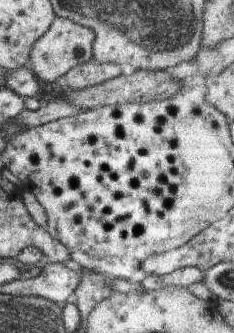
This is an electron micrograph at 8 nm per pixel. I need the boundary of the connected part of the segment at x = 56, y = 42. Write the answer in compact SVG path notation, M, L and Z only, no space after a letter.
M55 17L49 29L29 50L27 69L36 79L41 79L45 83L59 81L71 68L83 65L92 58L93 40L94 33L89 28L67 18Z

